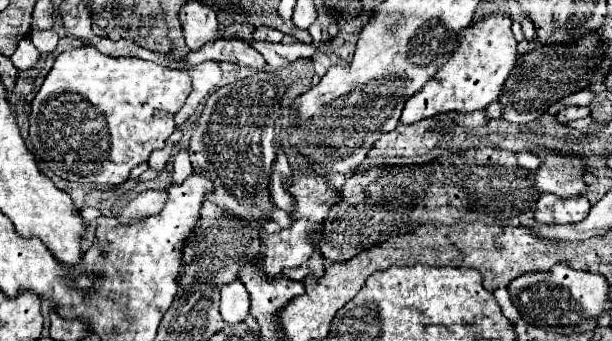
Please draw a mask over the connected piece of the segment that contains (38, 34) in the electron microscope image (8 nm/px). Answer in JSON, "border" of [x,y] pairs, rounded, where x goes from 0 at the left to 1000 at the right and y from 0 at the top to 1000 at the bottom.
{"border":[[[57,91],[57,138],[67,155],[83,155],[93,138],[96,103],[90,91]]]}

